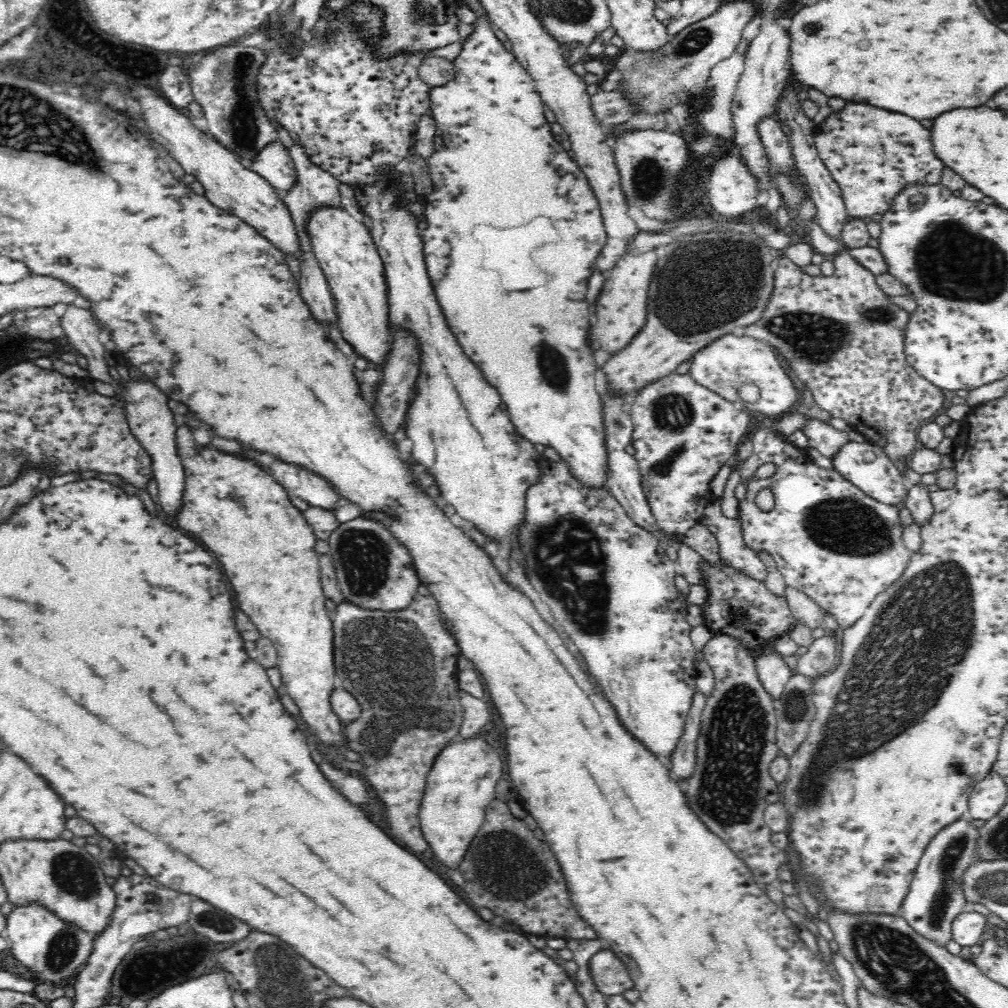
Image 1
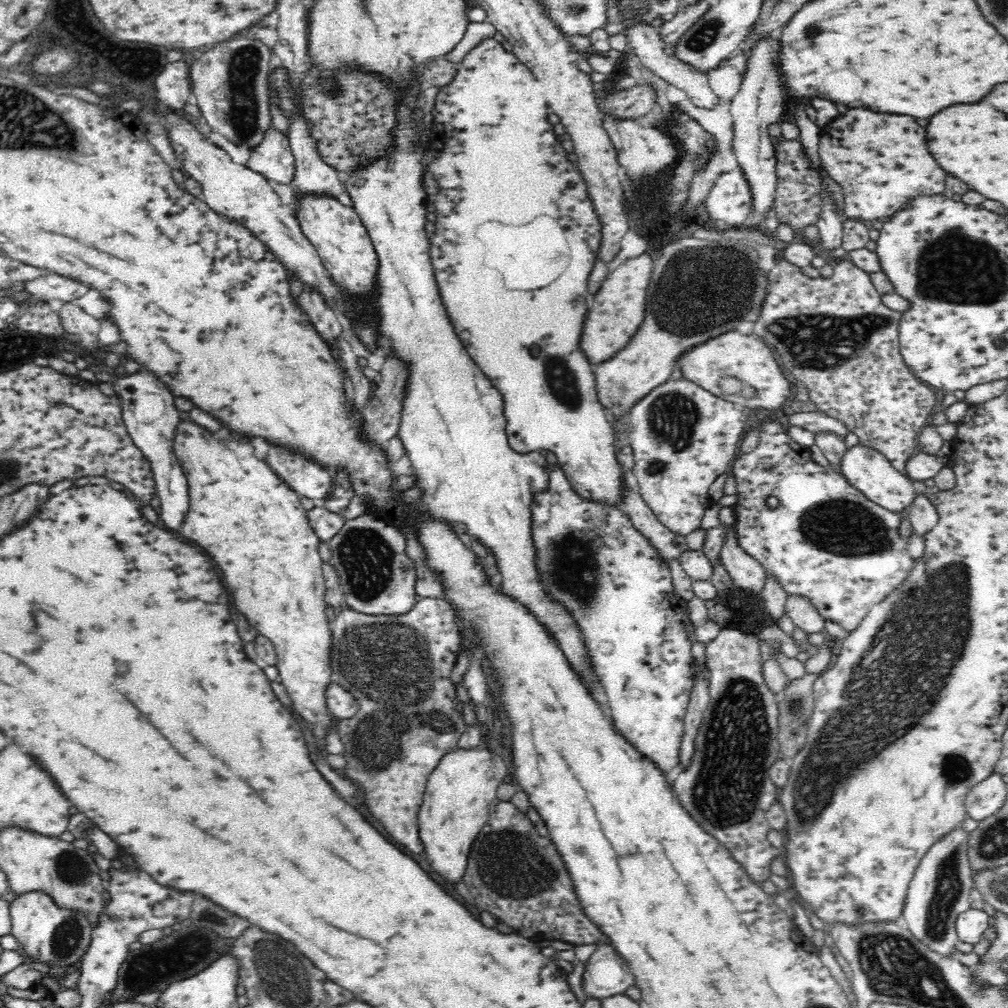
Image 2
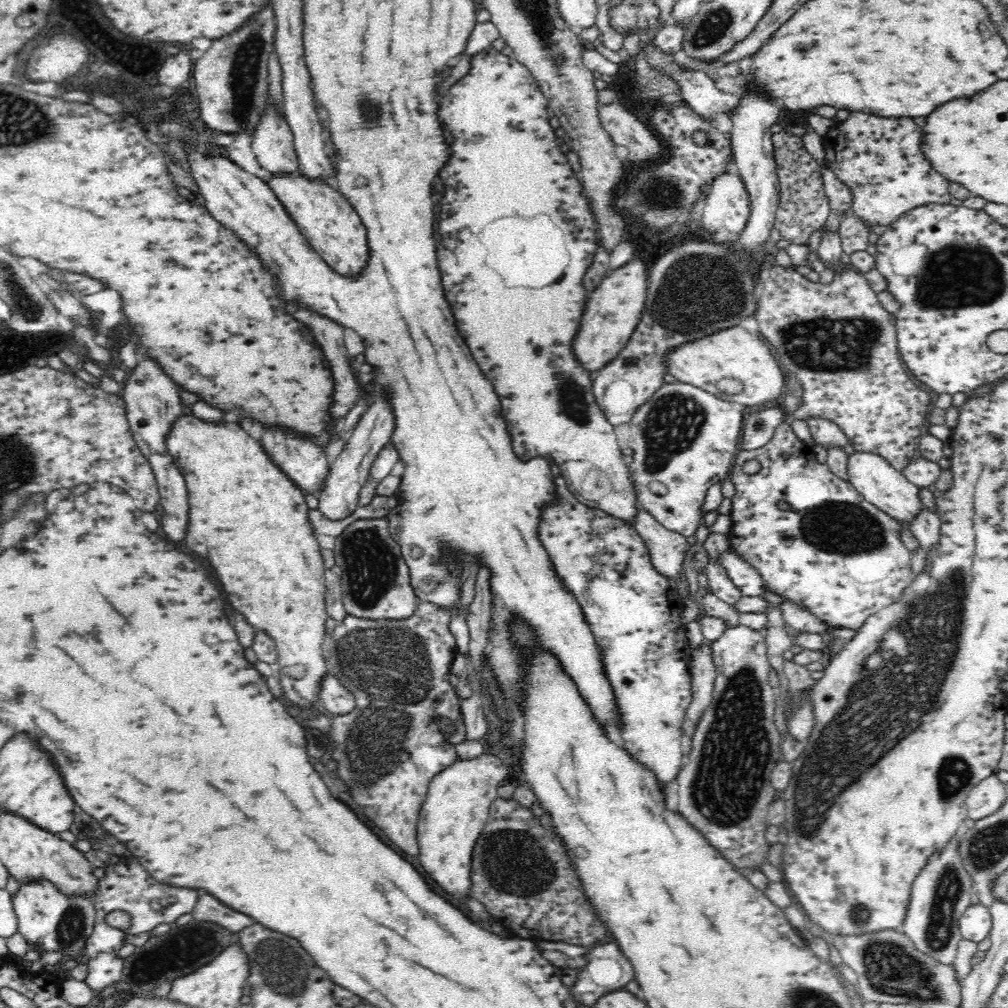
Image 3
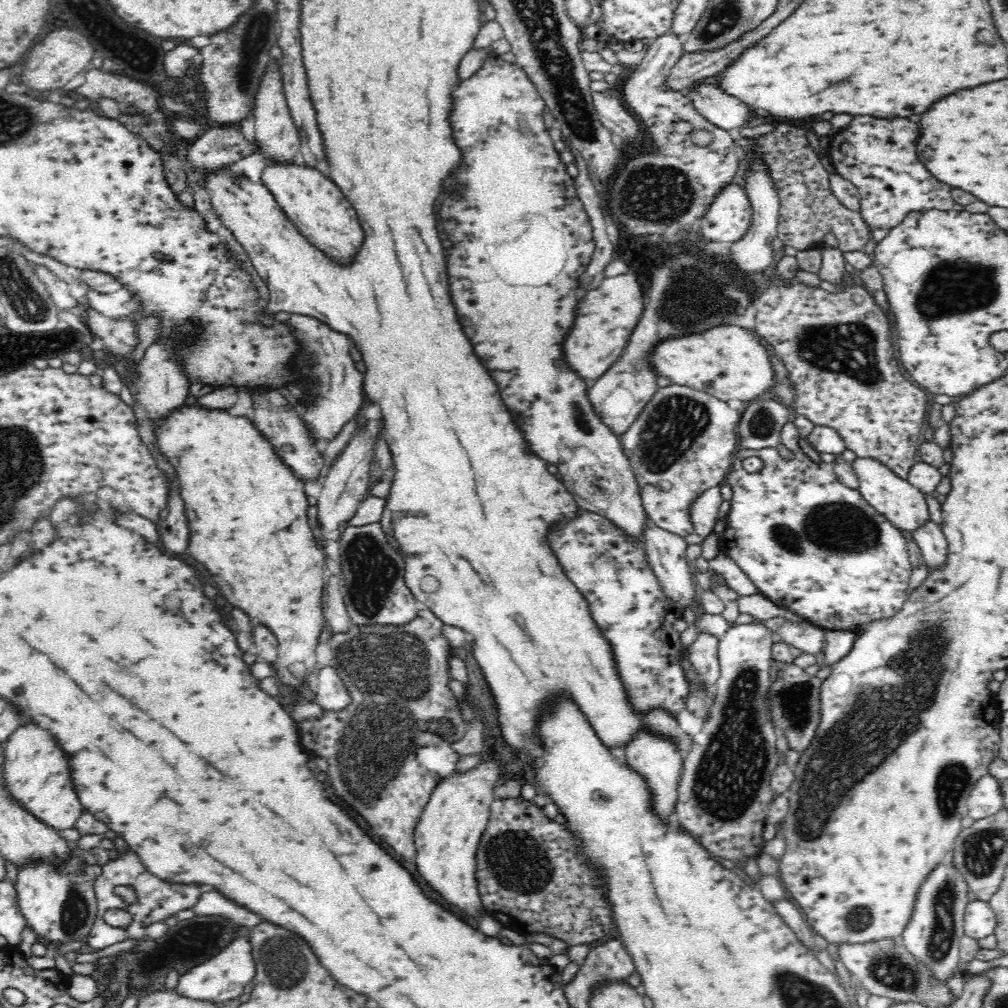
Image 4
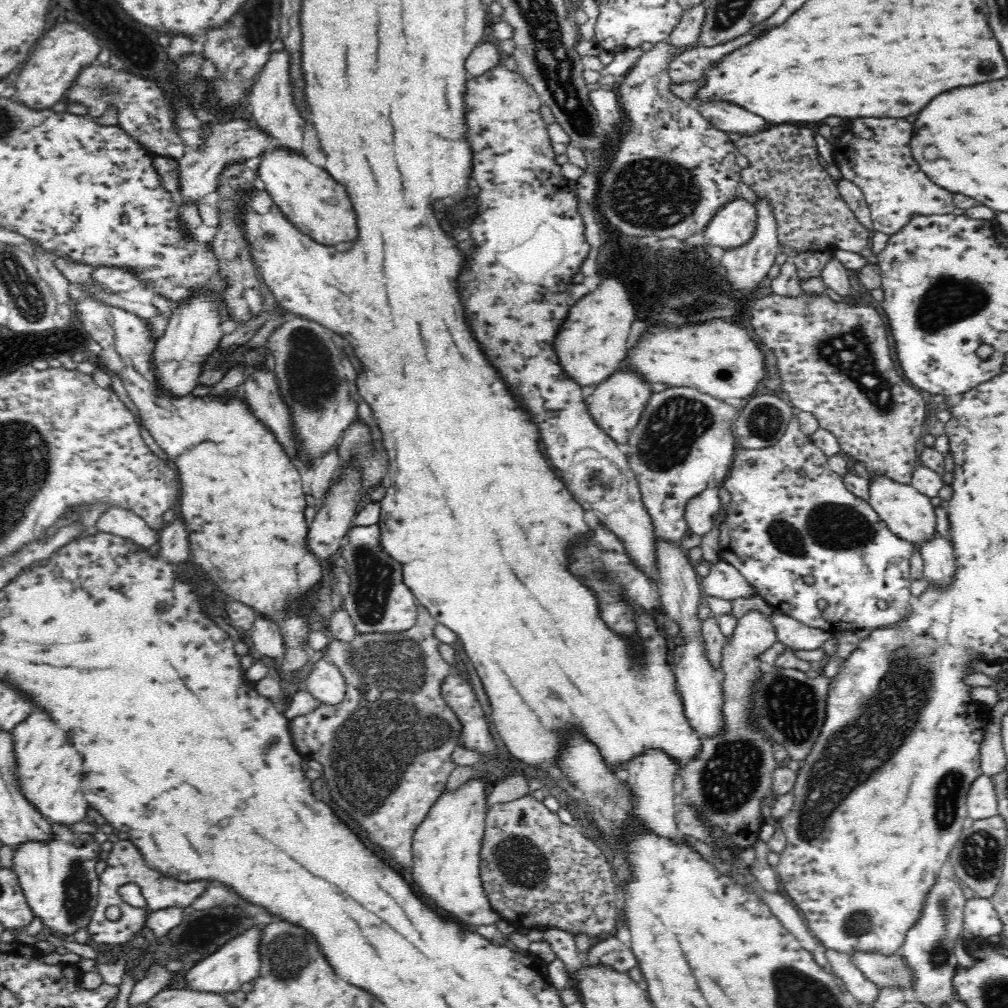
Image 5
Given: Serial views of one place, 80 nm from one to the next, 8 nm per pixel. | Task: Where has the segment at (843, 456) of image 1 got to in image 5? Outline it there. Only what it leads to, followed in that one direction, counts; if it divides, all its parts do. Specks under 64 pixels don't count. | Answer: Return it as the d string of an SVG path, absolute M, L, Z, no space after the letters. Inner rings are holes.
M867 468L861 471L869 479L867 501L896 535L919 546L930 533L933 533L936 529L936 514L929 496L918 492L911 483L902 483L884 473L873 473Z

